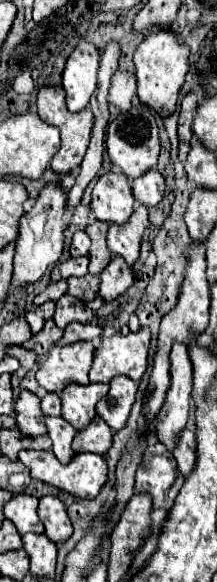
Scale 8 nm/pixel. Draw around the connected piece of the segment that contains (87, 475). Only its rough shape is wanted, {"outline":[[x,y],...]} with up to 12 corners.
{"outline":[[20,451],[32,479],[94,499],[106,483],[100,455],[62,465],[52,451]]}

